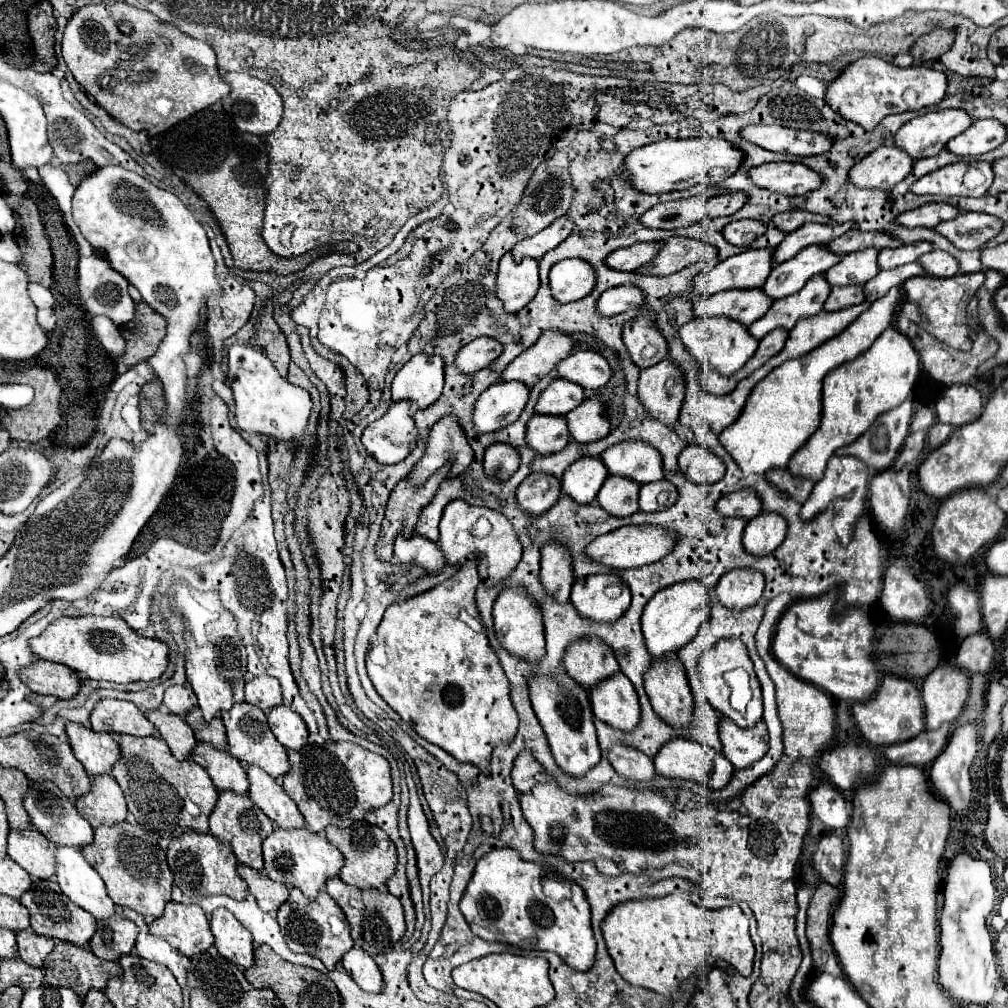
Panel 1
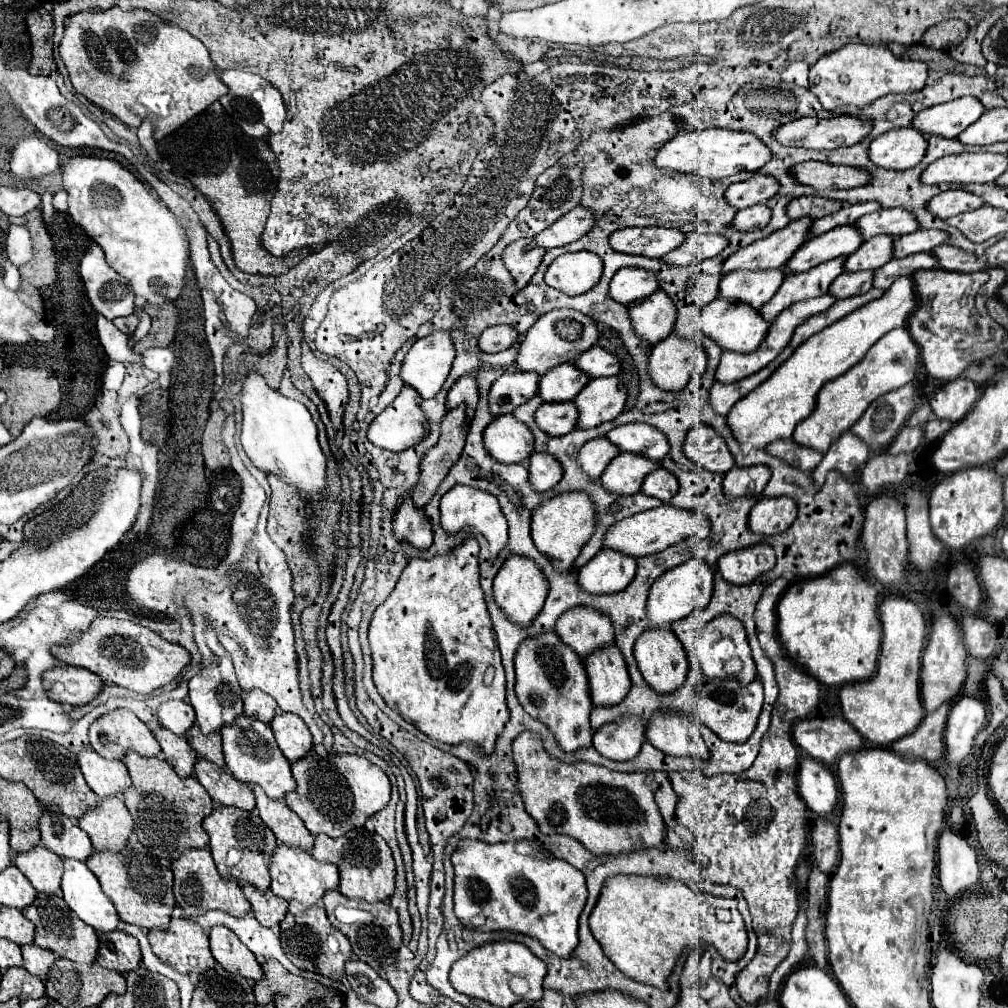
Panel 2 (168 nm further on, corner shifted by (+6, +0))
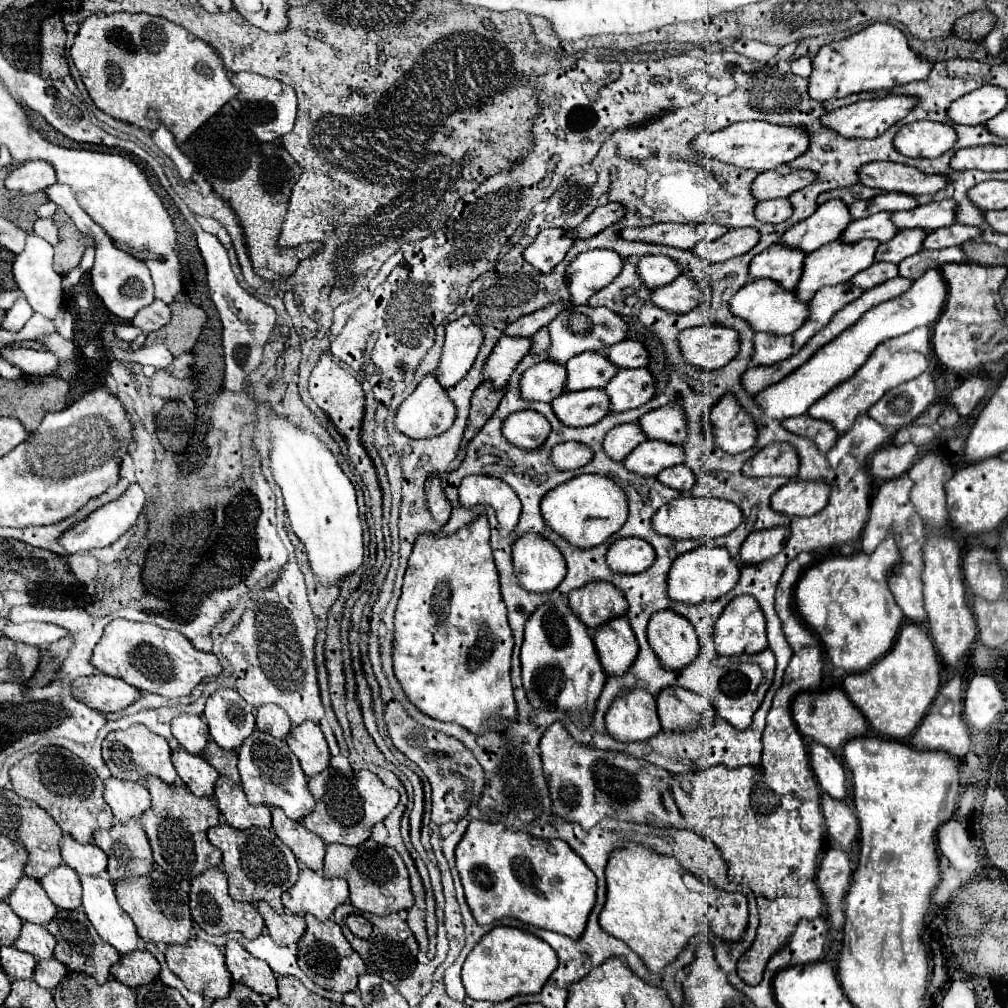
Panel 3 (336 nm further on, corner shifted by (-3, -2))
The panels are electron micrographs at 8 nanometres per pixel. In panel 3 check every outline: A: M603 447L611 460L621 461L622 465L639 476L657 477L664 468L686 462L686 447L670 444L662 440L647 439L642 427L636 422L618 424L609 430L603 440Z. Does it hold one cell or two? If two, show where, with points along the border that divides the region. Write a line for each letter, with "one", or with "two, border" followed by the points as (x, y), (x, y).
A: two, border (646, 439), (633, 450), (621, 461)

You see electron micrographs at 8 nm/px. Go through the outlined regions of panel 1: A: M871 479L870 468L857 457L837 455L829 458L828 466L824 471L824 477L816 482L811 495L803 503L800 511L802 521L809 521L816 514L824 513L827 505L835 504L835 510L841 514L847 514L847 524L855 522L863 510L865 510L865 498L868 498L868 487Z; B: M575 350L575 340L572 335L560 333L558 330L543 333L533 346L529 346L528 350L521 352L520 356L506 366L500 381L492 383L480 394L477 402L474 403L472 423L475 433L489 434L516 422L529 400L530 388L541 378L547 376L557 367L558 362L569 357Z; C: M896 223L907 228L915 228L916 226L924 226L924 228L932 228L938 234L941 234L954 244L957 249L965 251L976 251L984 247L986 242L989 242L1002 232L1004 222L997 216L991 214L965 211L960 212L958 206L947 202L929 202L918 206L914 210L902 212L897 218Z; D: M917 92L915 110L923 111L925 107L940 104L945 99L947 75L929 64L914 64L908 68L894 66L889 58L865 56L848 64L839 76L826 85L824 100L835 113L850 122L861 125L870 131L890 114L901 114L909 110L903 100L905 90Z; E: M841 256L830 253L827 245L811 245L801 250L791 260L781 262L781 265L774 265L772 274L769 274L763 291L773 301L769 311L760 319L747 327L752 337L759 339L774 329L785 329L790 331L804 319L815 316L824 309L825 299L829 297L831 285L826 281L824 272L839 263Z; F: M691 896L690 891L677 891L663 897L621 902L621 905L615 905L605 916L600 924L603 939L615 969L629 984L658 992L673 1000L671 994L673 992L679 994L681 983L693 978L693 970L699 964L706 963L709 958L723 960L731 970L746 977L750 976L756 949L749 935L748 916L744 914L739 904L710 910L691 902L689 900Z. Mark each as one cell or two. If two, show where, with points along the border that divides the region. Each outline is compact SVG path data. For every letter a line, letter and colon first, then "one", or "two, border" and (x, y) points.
A: one
B: two, border (501, 380), (517, 380), (524, 383), (529, 389)
C: two, border (960, 213), (950, 219), (941, 221), (933, 228)
D: one
E: two, border (823, 273), (815, 273), (797, 291), (784, 297), (779, 297), (774, 301)
F: one

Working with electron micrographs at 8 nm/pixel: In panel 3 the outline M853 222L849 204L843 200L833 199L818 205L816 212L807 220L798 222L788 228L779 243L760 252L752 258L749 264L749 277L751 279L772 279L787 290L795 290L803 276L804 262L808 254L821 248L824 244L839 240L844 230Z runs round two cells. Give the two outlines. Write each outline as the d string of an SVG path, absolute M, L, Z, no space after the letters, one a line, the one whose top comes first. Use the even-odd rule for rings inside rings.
M839 199L827 200L818 205L816 212L807 220L788 228L779 243L800 248L808 255L824 244L839 240L851 222L849 204Z
M772 244L752 258L749 264L749 277L776 280L782 288L795 290L803 276L806 256L806 252L795 246Z

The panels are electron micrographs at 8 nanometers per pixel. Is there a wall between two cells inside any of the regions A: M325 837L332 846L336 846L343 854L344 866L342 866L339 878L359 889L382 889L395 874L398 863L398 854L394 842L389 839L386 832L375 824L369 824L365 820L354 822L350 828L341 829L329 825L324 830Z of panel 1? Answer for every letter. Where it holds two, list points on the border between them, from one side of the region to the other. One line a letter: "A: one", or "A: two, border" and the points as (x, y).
A: one

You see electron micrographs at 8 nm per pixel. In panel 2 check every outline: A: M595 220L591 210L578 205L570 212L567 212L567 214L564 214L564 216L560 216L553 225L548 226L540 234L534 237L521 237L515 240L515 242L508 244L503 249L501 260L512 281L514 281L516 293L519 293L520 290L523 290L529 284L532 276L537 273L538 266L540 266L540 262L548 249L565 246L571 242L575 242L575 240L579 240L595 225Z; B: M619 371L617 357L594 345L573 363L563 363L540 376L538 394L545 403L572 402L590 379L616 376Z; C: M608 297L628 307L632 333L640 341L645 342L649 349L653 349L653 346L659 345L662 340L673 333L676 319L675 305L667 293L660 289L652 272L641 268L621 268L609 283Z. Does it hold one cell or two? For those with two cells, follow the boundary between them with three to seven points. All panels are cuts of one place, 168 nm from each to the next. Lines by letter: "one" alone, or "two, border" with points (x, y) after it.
A: two, border (532, 237), (528, 244), (530, 246), (542, 246), (546, 250)
B: two, border (571, 363), (581, 372), (590, 378)
C: two, border (659, 289), (656, 289), (642, 300), (632, 301), (627, 306)

